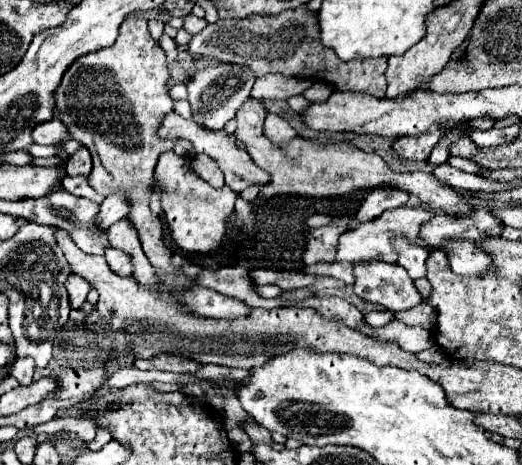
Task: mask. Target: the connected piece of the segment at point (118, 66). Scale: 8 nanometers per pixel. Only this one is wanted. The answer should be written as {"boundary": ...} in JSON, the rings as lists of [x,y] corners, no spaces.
{"boundary":[[[139,17],[127,19],[111,47],[77,59],[65,71],[55,99],[55,117],[67,125],[71,139],[91,151],[93,169],[87,177],[91,187],[101,195],[123,191],[131,199],[129,219],[135,223],[149,263],[165,273],[183,275],[181,269],[173,267],[171,251],[161,239],[161,219],[147,207],[147,187],[151,185],[157,159],[161,153],[171,151],[175,143],[175,139],[163,141],[157,137],[157,127],[173,109],[173,99],[169,97],[165,51],[151,39],[147,21]]]}

